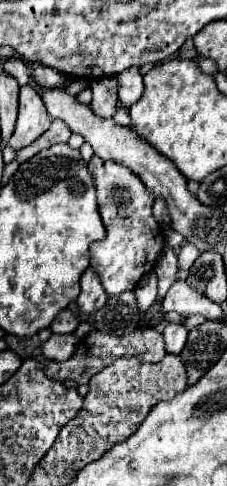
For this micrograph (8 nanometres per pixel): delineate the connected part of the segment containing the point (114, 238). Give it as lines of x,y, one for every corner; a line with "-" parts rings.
92,157
88,163
92,179
98,189
98,207
106,227
106,237
90,245
90,267
102,279
108,295
136,289
138,281
154,269
154,261
160,257
164,247
162,231
152,215
152,195
146,191
142,181
126,167

